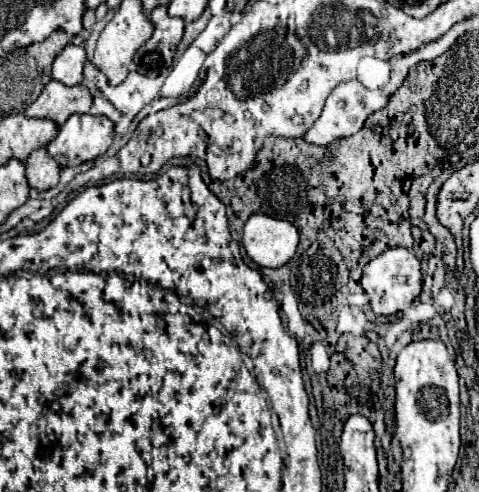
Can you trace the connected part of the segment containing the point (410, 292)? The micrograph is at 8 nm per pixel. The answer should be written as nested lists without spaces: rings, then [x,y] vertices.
[[[392,247],[372,259],[362,273],[362,287],[370,299],[372,311],[376,315],[394,315],[404,311],[422,291],[422,275],[420,275],[420,261],[412,249]]]

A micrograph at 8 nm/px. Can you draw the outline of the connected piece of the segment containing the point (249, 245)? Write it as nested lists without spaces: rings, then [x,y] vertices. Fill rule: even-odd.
[[[250,215],[244,225],[242,245],[260,267],[282,267],[298,247],[298,231],[292,223],[268,215]]]

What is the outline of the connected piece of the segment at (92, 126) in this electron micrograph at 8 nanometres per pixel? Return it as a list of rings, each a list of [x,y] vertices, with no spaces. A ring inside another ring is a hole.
[[[72,115],[48,143],[48,155],[64,169],[92,161],[108,151],[114,137],[114,125],[106,117]]]

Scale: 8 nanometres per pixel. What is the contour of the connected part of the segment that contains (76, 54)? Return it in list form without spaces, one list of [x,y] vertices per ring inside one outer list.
[[[66,45],[64,51],[54,59],[52,65],[52,79],[72,87],[72,85],[80,85],[82,83],[82,67],[86,61],[86,53],[84,47],[76,47],[76,45]]]

